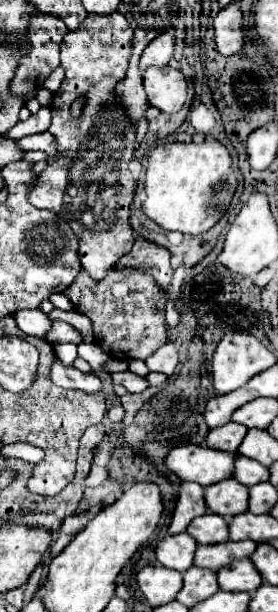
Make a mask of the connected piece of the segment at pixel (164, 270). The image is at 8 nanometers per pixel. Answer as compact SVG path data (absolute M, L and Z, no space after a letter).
M138 239L132 247L132 251L122 257L120 261L122 267L134 267L134 269L140 269L140 271L150 271L158 285L166 291L170 279L172 279L172 267L170 267L170 253L154 243L148 243L144 239Z

